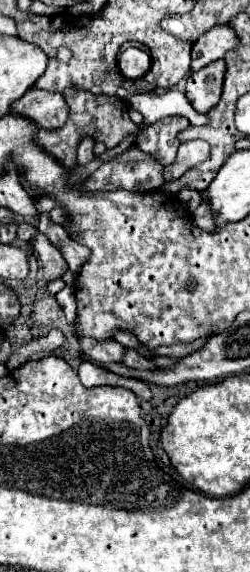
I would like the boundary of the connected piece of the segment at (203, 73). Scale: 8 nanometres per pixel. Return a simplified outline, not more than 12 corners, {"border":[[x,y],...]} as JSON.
{"border":[[221,61],[187,77],[185,95],[195,111],[219,103],[227,65]]}

